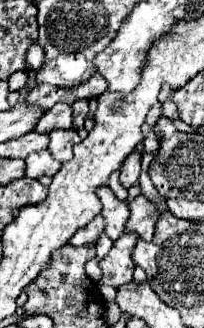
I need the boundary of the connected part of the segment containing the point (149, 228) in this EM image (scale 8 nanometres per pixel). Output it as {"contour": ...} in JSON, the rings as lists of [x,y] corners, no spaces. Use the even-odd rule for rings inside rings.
{"contour":[[[137,196],[135,200],[131,200],[129,210],[131,210],[131,216],[125,224],[125,232],[137,232],[143,240],[149,242],[153,238],[153,230],[155,230],[155,222],[159,218],[159,210],[145,196]]]}

